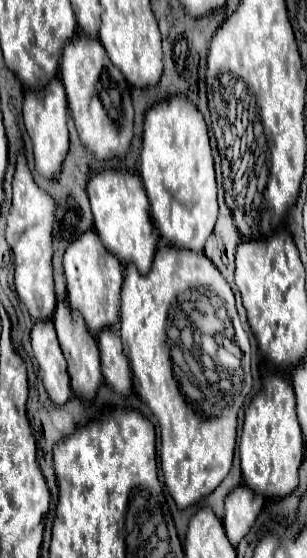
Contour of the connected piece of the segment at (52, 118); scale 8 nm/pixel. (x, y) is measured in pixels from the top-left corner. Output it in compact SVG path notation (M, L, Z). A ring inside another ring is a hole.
M59 78L51 80L47 88L41 90L27 90L25 102L23 102L23 122L27 128L27 134L33 142L33 156L35 156L35 168L41 176L53 178L57 176L63 158L69 148L69 134L67 134L67 120L69 120L69 108L67 108L67 94Z

